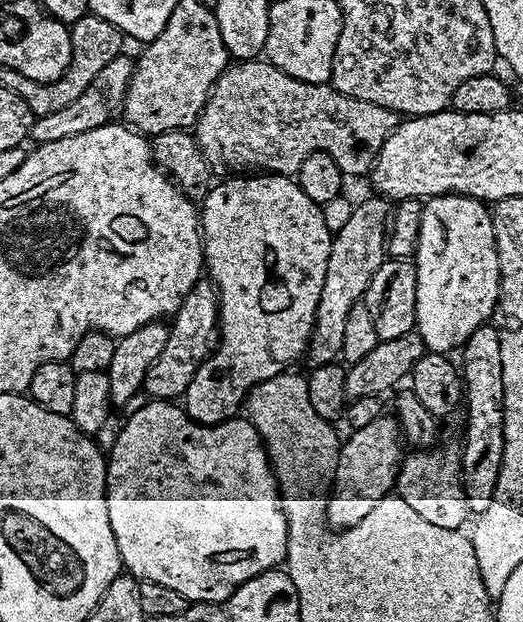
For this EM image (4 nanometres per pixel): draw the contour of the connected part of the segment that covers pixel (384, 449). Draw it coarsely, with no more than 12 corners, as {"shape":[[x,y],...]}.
{"shape":[[394,417],[351,430],[333,462],[325,521],[361,524],[394,491]]}

